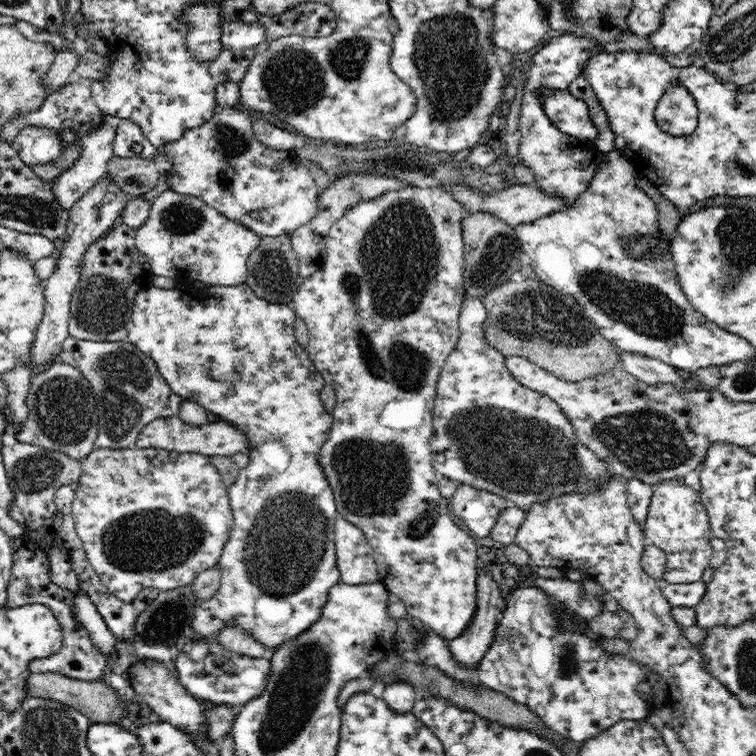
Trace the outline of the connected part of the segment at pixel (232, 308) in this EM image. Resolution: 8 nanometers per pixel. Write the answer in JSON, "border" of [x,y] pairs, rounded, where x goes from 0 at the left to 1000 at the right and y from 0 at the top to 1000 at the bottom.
{"border":[[[324,373],[312,378],[272,378],[270,382],[239,384],[234,381],[212,381],[204,377],[196,382],[188,382],[179,389],[177,406],[175,407],[173,425],[168,430],[169,452],[175,454],[185,466],[190,466],[205,475],[206,484],[210,485],[212,495],[226,511],[226,515],[243,528],[253,528],[266,534],[274,545],[283,545],[292,550],[303,561],[312,562],[323,577],[328,587],[329,614],[317,619],[312,636],[304,639],[302,644],[303,665],[310,681],[304,712],[299,716],[290,741],[291,775],[278,792],[266,794],[259,804],[254,807],[254,836],[266,847],[286,847],[288,839],[296,831],[317,831],[321,836],[328,836],[335,847],[349,853],[349,858],[364,862],[373,857],[376,852],[386,849],[392,843],[399,841],[425,816],[427,804],[433,799],[433,788],[440,775],[450,771],[450,755],[447,753],[447,739],[443,726],[443,690],[448,683],[443,665],[443,653],[434,638],[433,628],[427,626],[423,614],[423,594],[434,582],[438,571],[440,553],[423,530],[423,516],[430,508],[427,495],[423,495],[413,475],[406,467],[406,462],[394,456],[389,446],[389,426],[392,423],[386,403],[365,399],[354,399],[353,396],[344,394],[337,389]]]}

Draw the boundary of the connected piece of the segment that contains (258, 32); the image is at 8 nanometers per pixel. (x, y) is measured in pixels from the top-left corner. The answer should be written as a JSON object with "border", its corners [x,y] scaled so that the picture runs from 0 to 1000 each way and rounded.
{"border":[[[320,28],[295,29],[295,66],[302,66],[307,74],[333,65],[340,58],[349,56],[349,33],[325,30]]]}

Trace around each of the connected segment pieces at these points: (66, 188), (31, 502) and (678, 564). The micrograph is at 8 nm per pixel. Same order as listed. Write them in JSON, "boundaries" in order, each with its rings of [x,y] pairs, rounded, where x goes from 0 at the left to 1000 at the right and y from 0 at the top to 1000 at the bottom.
{"boundaries":[[[[142,155],[127,172],[106,181],[106,206],[87,228],[71,238],[71,255],[83,278],[93,278],[119,249],[124,247],[132,235],[139,234],[139,222],[149,208],[149,188],[153,177],[152,159]]],[[[22,583],[17,590],[4,590],[5,616],[9,620],[15,648],[20,649],[20,669],[16,669],[16,681],[33,700],[52,702],[53,706],[75,706],[83,693],[83,680],[71,667],[74,649],[85,642],[98,643],[106,632],[107,611],[97,610],[87,599],[63,595],[41,587]]],[[[884,634],[866,642],[851,705],[854,717],[878,729],[882,738],[877,770],[909,774],[927,767],[930,754],[938,750],[938,739],[943,734],[943,710],[935,675],[927,664],[925,651],[915,643],[905,640],[902,634]]]]}

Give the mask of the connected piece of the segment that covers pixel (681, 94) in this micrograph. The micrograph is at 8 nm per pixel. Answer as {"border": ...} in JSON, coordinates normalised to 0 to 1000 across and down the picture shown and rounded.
{"border":[[[898,108],[884,114],[865,146],[870,167],[889,180],[911,179],[925,164],[918,128]]]}

